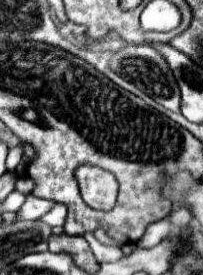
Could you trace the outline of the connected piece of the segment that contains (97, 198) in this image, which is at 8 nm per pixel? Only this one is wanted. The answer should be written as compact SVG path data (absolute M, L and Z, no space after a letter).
M80 166L76 170L80 194L84 202L96 210L109 211L118 194L114 176L98 166Z

